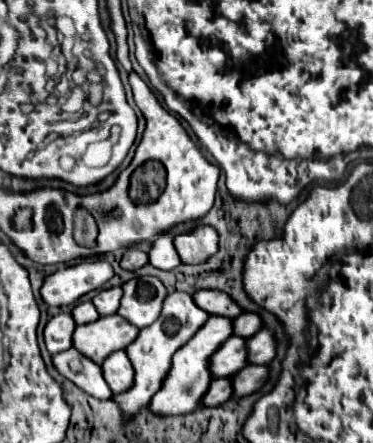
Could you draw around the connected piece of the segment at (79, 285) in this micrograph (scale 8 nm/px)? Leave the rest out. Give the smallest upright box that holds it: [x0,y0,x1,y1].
[40,261,114,307]

